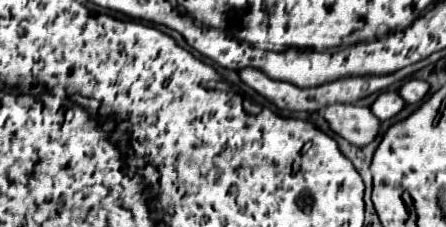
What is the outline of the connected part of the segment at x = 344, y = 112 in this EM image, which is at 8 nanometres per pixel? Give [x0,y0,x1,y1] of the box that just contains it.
[321,104,381,148]

